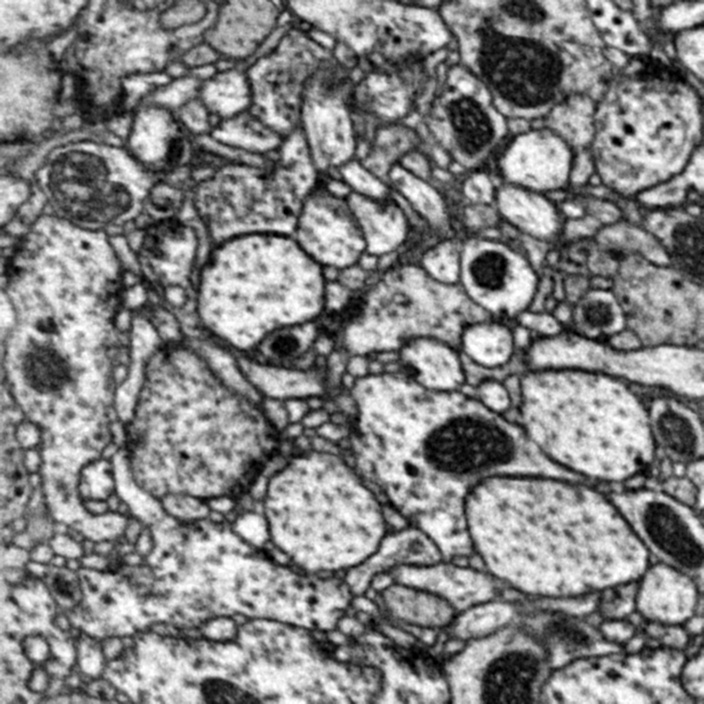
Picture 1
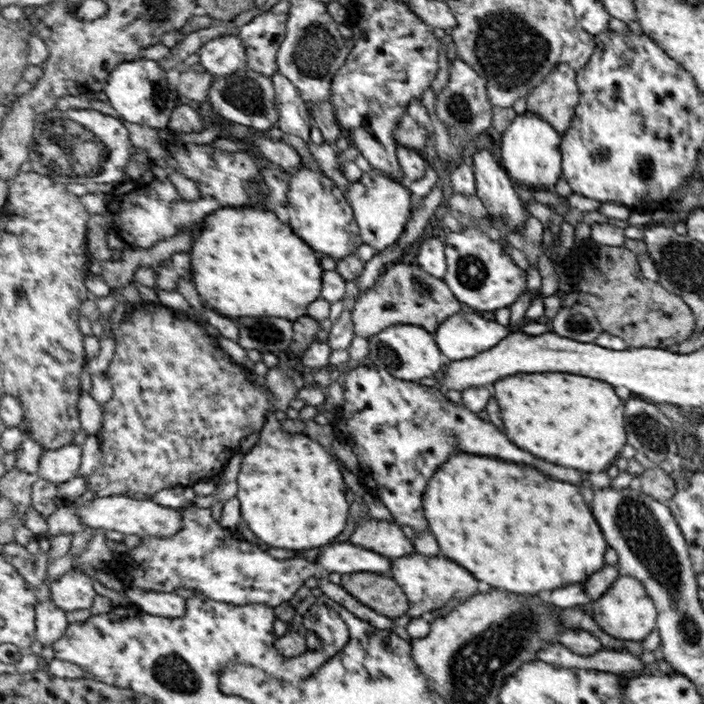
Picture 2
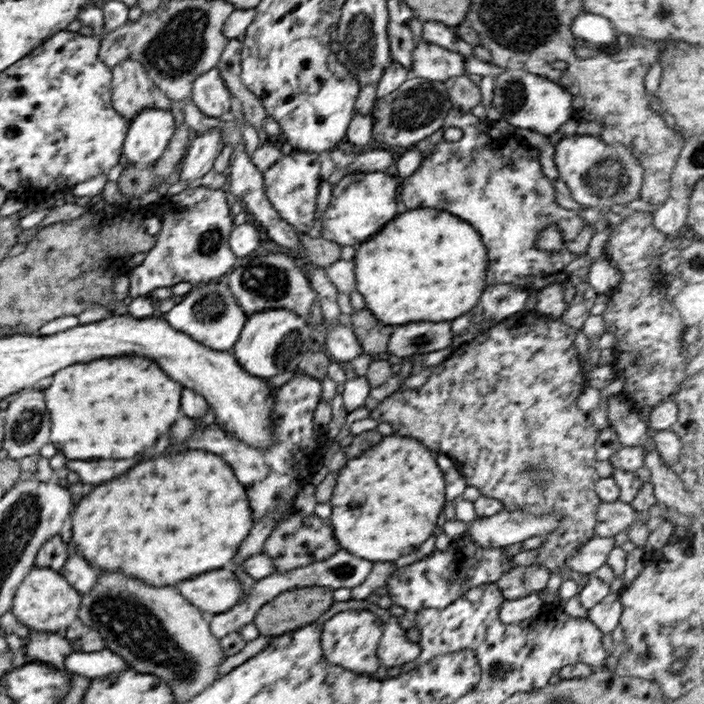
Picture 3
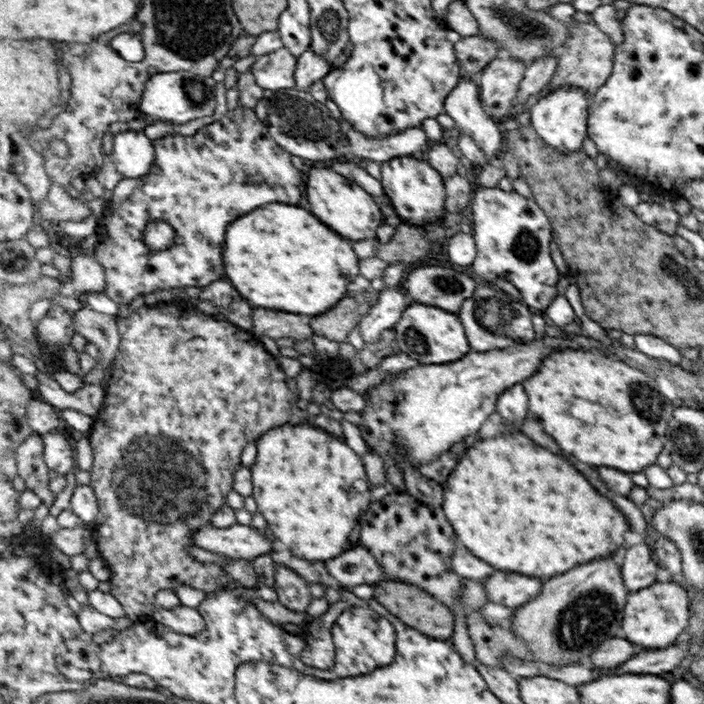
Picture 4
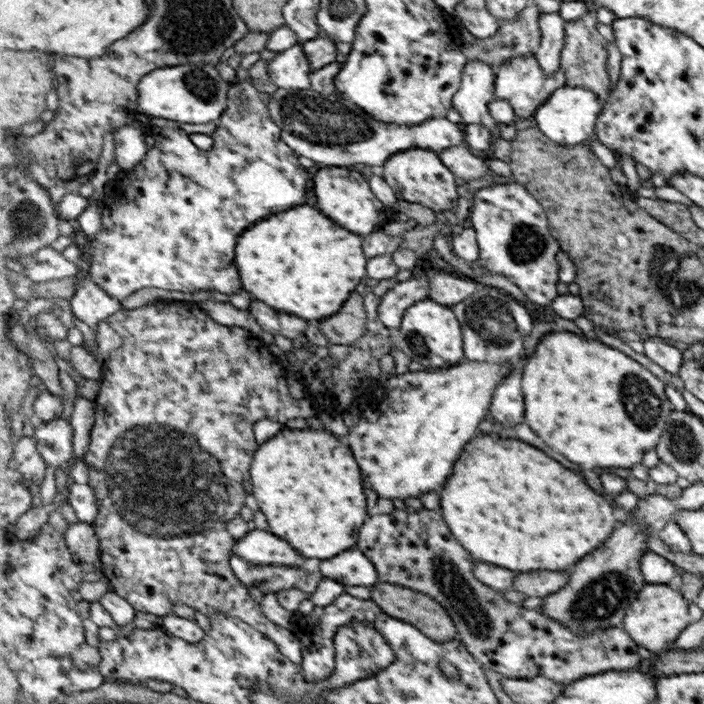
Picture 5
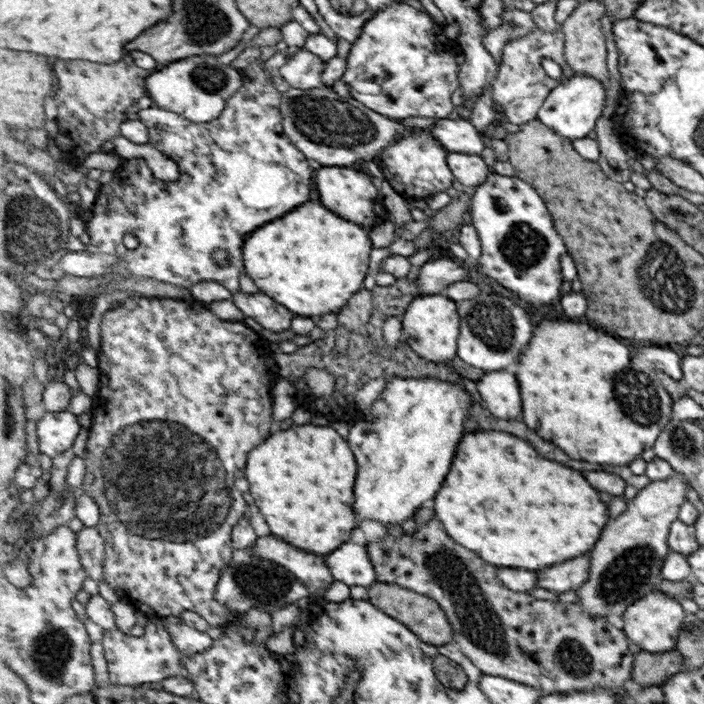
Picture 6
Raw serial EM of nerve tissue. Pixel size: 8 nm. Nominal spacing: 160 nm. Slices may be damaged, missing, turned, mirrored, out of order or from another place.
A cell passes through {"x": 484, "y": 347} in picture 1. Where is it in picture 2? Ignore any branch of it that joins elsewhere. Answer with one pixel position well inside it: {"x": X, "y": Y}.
{"x": 457, "y": 330}

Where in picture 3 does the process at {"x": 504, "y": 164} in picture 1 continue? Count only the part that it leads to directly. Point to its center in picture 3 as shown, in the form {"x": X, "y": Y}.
{"x": 148, "y": 132}

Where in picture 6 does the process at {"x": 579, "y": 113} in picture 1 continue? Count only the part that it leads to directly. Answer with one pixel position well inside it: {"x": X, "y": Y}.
{"x": 586, "y": 47}

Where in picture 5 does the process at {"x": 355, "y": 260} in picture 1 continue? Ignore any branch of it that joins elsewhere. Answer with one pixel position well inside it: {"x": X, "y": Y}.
{"x": 347, "y": 196}

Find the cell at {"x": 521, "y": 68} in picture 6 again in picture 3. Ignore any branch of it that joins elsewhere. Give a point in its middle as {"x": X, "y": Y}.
{"x": 206, "y": 92}

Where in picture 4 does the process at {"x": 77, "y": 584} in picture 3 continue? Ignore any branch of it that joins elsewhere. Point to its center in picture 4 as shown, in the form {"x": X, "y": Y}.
{"x": 640, "y": 568}

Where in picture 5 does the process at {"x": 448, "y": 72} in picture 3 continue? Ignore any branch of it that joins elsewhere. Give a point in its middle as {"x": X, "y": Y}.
{"x": 292, "y": 70}

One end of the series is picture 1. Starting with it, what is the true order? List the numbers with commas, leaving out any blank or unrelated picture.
1, 2, 3, 4, 5, 6

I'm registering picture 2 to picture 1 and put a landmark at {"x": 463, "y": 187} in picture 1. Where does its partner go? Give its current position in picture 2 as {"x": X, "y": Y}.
{"x": 449, "y": 185}

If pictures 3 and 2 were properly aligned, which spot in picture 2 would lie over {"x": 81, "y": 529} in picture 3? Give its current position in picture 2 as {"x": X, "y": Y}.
{"x": 590, "y": 539}

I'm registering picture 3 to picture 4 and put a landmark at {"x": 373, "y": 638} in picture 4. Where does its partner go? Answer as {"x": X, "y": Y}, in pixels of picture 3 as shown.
{"x": 342, "y": 637}

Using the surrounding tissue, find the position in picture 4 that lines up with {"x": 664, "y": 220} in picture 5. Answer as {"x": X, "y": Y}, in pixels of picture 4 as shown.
{"x": 661, "y": 223}

